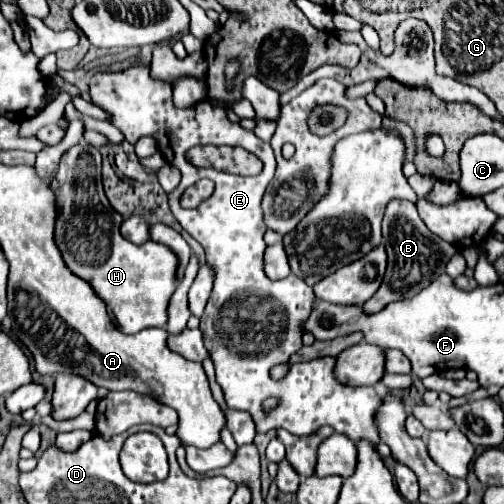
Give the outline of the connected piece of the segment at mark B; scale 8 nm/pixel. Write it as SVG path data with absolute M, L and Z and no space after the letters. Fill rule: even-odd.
M392 201L386 207L386 215L382 221L382 235L384 235L384 245L388 251L388 269L386 269L380 289L374 293L374 297L370 297L364 303L364 311L368 313L380 311L382 307L386 307L388 303L396 299L404 299L404 297L412 297L420 293L428 283L432 283L432 279L444 273L446 263L450 261L452 255L462 253L458 251L456 245L446 243L428 231L428 227L418 217L416 205L412 201Z

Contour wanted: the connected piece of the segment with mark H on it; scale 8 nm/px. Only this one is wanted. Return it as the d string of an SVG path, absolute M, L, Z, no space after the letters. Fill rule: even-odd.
M80 141L62 155L56 175L56 199L60 199L56 245L68 269L96 287L120 331L138 333L148 327L166 327L168 303L178 285L178 255L152 239L144 245L134 245L120 235L120 215L104 213L100 167L100 151L86 141Z

